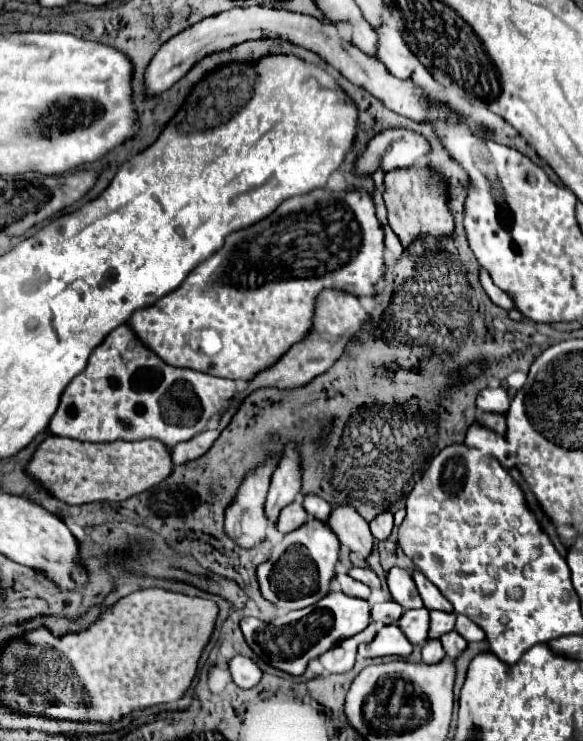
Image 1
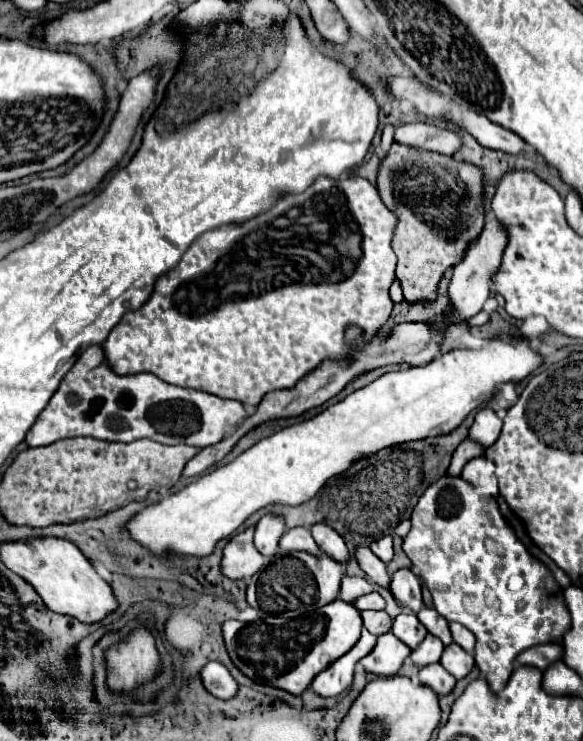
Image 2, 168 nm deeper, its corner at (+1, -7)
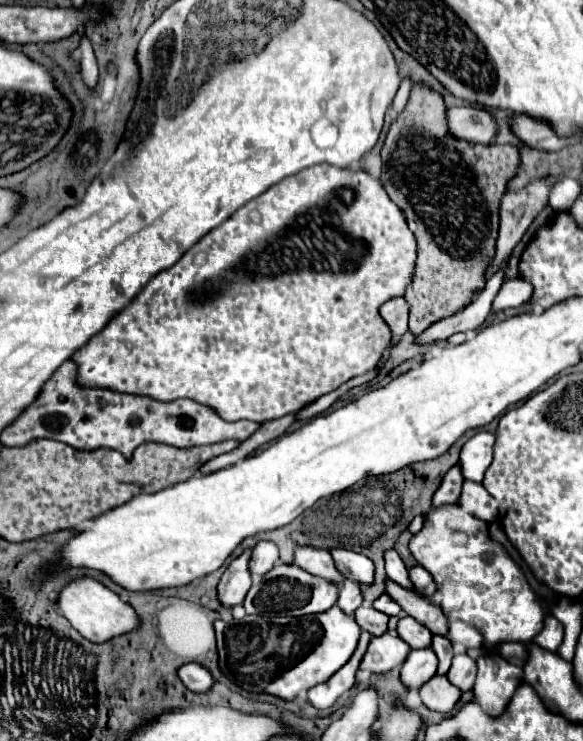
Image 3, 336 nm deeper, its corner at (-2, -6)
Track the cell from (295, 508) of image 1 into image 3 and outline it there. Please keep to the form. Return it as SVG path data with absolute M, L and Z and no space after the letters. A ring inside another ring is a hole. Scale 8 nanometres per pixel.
M295 546L295 564L301 568L307 568L307 572L313 572L315 576L321 576L325 580L333 580L337 584L343 582L341 574L337 572L333 558L327 550L315 548L315 546Z

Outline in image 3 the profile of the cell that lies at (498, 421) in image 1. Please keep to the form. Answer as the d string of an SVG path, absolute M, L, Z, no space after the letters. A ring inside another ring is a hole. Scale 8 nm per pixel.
M455 464L443 478L441 486L437 488L435 496L433 496L433 506L437 504L447 504L447 502L457 502L459 494L461 494L461 484L463 484L463 474L461 474L461 466Z

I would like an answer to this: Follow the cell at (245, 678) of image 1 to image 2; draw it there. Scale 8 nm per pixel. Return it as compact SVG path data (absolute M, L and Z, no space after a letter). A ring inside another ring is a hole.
M218 661L204 665L200 671L200 679L202 679L204 689L218 699L230 699L238 691L238 683L228 673L228 669Z

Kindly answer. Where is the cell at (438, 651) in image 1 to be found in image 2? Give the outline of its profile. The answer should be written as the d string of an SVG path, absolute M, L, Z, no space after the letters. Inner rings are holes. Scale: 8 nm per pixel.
M440 663L422 667L420 673L418 673L418 679L420 679L422 685L434 689L434 693L438 693L440 697L442 695L450 695L452 689L454 689L454 685L456 685L454 677Z

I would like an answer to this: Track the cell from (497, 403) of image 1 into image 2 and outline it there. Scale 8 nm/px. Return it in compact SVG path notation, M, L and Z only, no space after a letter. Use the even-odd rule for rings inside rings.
M484 407L476 413L468 439L478 443L482 449L488 449L498 439L500 429L502 429L502 419L490 407Z

